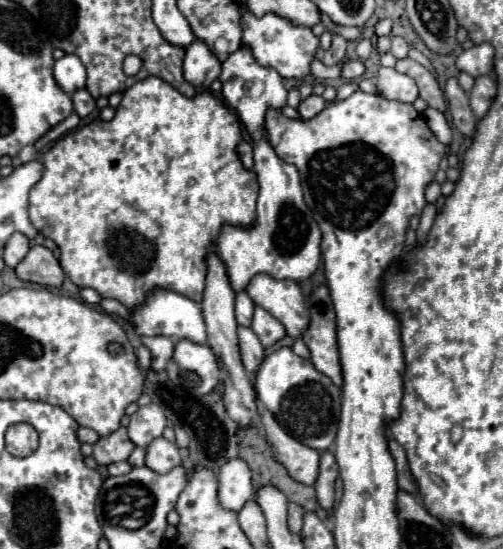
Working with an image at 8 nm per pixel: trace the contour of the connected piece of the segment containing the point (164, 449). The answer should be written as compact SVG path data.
M155 438L147 446L147 454L145 454L147 468L151 468L159 474L165 474L165 472L169 472L169 468L175 468L177 464L181 464L177 444L167 442L165 438Z

